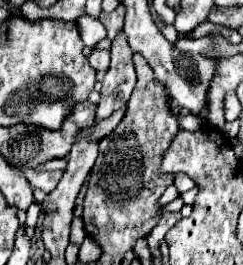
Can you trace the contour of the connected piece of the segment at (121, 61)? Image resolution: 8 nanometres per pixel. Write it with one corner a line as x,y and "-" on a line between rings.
119,34
111,46
111,66
103,80
95,120
101,120
127,104
135,86
135,68
131,56
133,52
125,40
125,34

